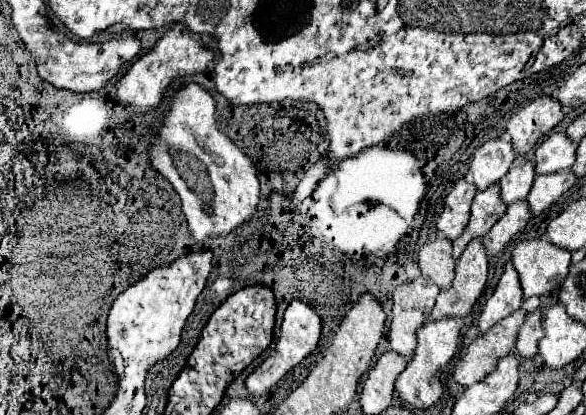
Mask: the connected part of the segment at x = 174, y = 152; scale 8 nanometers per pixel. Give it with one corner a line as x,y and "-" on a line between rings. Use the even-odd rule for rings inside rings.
197,83
185,85
175,99
171,101
171,109
165,111
163,115
163,127
159,127
157,135
151,139
151,163
153,167
171,181
175,191
181,197
183,213
189,223
189,233
195,239
195,243
203,245
205,239
215,239
215,237
225,237
243,223
251,221
257,213
259,205
259,179
257,179
257,169
253,161
227,137
217,129
215,121
215,101
213,97
199,87

